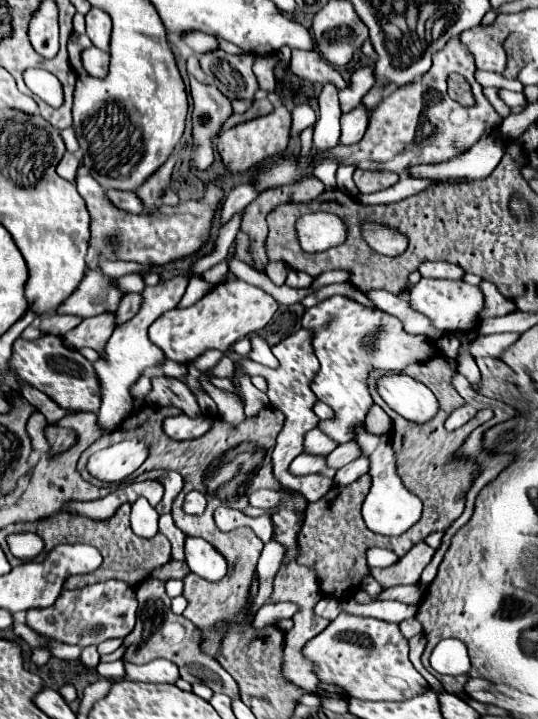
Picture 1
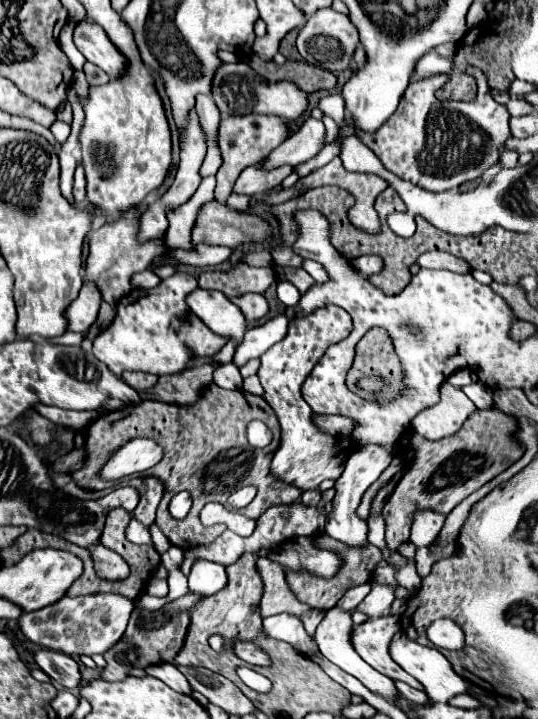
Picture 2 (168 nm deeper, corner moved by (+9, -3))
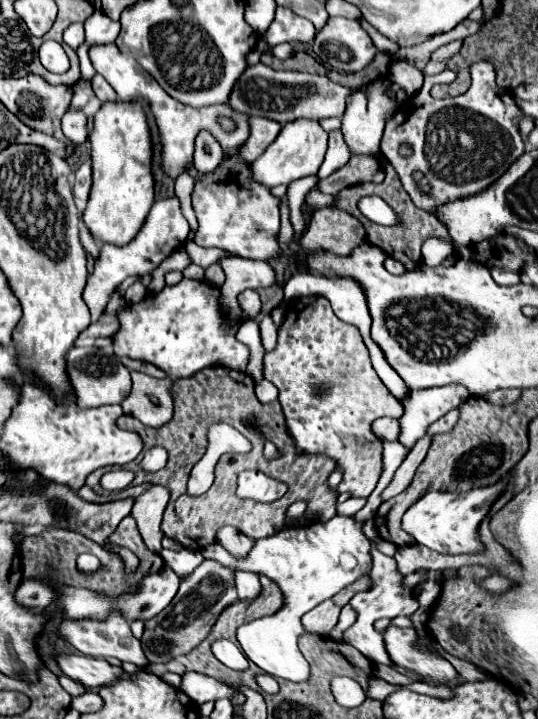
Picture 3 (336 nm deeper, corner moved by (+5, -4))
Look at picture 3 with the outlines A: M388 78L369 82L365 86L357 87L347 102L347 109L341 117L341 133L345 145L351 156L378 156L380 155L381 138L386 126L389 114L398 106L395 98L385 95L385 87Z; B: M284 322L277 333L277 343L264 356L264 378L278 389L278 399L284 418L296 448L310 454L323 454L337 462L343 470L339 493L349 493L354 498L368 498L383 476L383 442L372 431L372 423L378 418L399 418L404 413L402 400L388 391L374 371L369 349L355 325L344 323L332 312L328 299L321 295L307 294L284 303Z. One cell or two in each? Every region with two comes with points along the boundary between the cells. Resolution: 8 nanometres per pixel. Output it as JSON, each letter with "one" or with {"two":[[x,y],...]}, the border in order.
{"A":"one","B":"one"}

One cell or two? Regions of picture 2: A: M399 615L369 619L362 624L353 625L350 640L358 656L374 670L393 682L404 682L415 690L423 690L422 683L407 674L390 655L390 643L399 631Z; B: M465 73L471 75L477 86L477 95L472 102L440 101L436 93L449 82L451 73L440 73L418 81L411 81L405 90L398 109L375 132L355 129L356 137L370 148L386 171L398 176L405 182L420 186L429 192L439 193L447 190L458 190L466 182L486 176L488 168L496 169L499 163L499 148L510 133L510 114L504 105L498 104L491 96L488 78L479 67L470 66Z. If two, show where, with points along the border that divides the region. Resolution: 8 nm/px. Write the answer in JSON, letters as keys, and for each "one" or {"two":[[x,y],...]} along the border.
{"A":"one","B":"one"}

